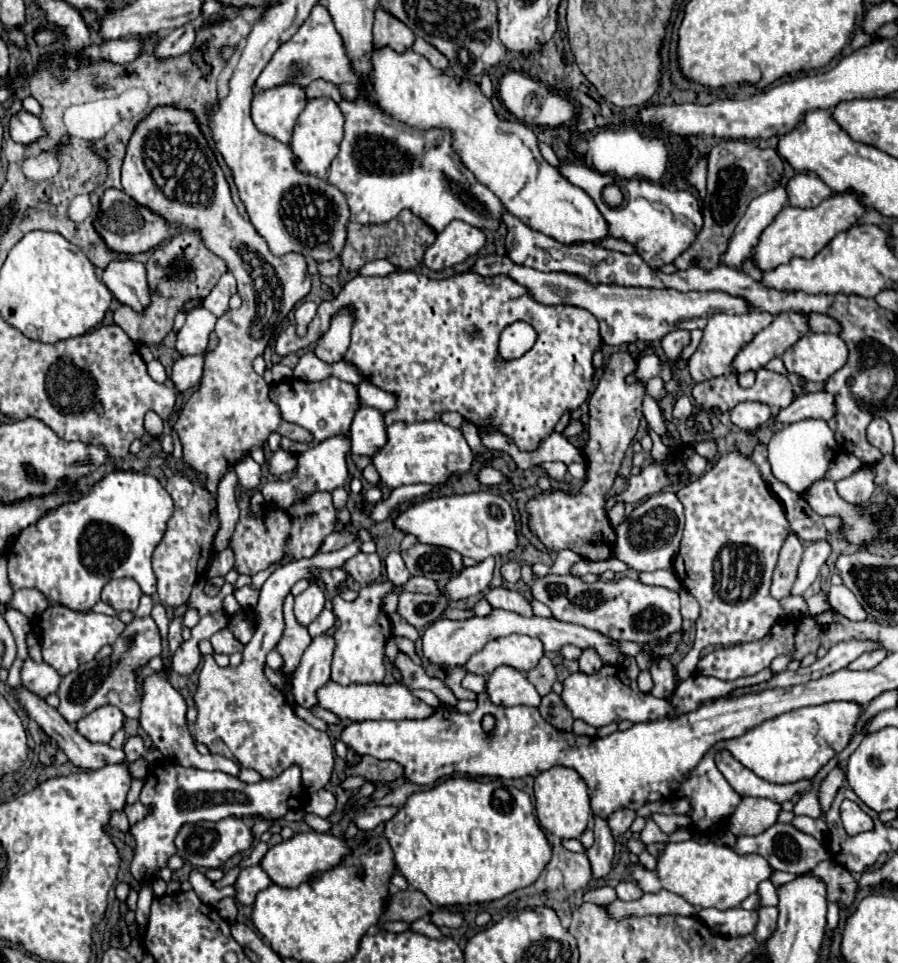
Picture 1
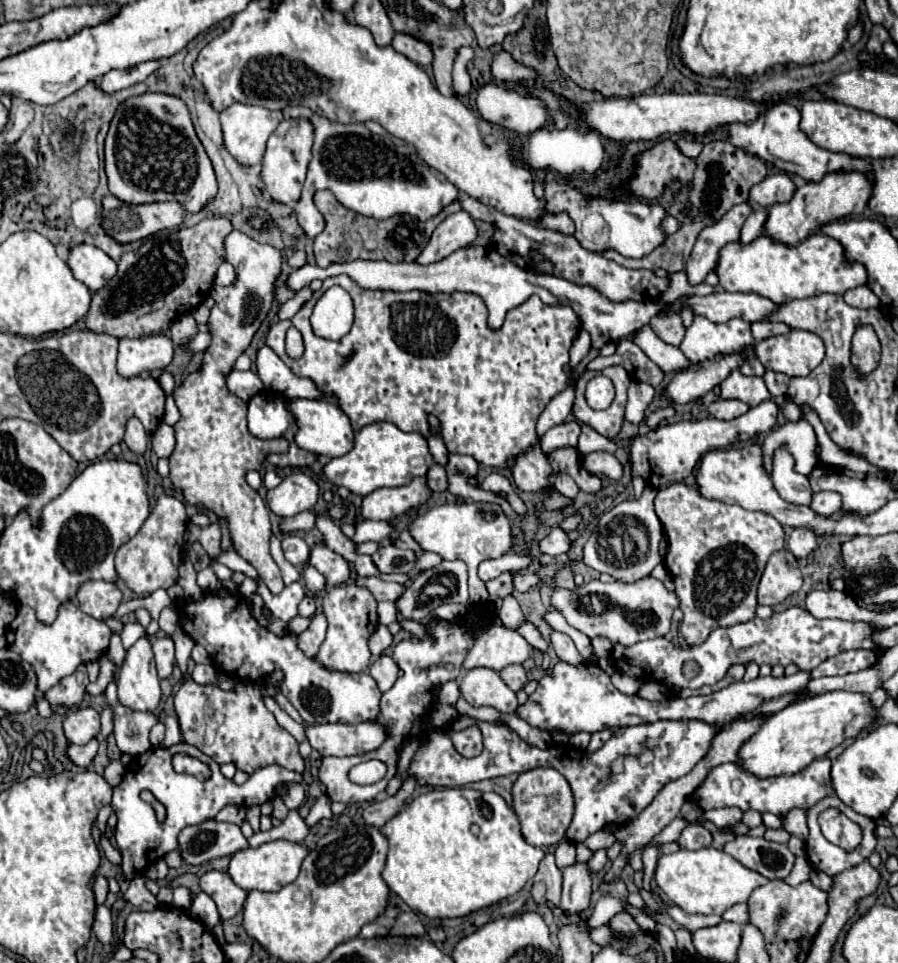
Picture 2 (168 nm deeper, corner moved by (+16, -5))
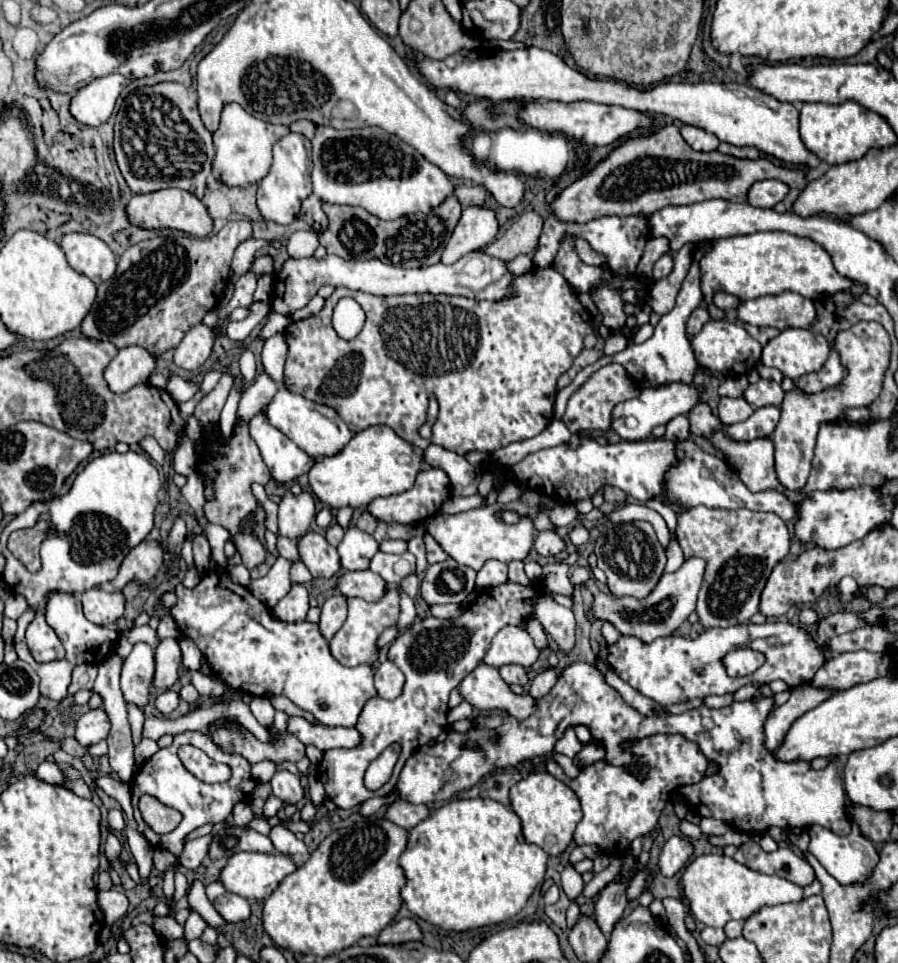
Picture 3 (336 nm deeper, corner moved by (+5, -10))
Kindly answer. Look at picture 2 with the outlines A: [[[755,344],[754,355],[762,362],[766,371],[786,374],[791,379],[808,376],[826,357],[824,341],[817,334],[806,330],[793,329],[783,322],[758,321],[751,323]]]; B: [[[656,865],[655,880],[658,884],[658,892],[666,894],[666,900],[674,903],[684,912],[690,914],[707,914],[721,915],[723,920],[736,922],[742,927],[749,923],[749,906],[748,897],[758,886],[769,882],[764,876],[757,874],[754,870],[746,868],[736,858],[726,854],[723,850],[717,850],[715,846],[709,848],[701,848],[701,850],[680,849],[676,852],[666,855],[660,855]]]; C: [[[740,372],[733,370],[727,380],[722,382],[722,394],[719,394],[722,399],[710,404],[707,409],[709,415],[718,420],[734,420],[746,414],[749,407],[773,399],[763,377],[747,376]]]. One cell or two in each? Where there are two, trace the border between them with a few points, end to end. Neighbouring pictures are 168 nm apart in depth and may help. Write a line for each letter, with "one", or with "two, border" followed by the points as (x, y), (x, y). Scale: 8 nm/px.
A: two, border (792, 328), (788, 333), (765, 337), (755, 343)
B: two, border (746, 902), (735, 903), (720, 914)
C: two, border (721, 399), (739, 399), (748, 407)

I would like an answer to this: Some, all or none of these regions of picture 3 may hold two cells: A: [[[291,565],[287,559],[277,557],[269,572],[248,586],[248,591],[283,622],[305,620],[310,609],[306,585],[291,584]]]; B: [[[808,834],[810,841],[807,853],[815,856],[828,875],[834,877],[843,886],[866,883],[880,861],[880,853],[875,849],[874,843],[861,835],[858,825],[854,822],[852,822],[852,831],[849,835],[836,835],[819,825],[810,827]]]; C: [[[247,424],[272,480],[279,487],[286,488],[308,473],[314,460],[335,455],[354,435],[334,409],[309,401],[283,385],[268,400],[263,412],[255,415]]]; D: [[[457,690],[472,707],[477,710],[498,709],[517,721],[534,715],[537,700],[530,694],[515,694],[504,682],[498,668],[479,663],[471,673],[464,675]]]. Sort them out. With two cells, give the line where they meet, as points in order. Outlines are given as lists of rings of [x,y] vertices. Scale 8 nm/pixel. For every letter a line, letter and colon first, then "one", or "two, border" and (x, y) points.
A: two, border (292, 584), (290, 589), (271, 610)
B: one
C: two, border (263, 411), (263, 416), (276, 429), (290, 438), (313, 460)
D: one

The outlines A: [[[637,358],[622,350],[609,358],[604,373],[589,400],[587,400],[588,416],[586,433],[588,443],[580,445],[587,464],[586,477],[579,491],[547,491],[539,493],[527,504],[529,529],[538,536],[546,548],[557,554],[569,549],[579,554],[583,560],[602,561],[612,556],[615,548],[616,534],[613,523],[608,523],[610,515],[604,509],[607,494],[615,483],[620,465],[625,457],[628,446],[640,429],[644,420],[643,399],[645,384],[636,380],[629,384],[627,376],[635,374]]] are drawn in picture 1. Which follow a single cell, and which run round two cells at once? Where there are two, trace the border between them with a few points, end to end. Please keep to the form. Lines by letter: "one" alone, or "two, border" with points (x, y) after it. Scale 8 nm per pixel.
A: one

